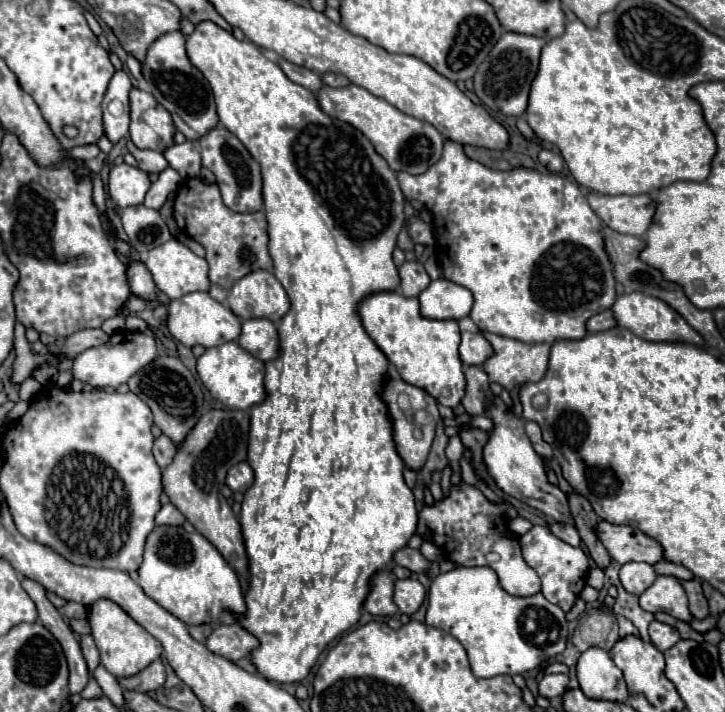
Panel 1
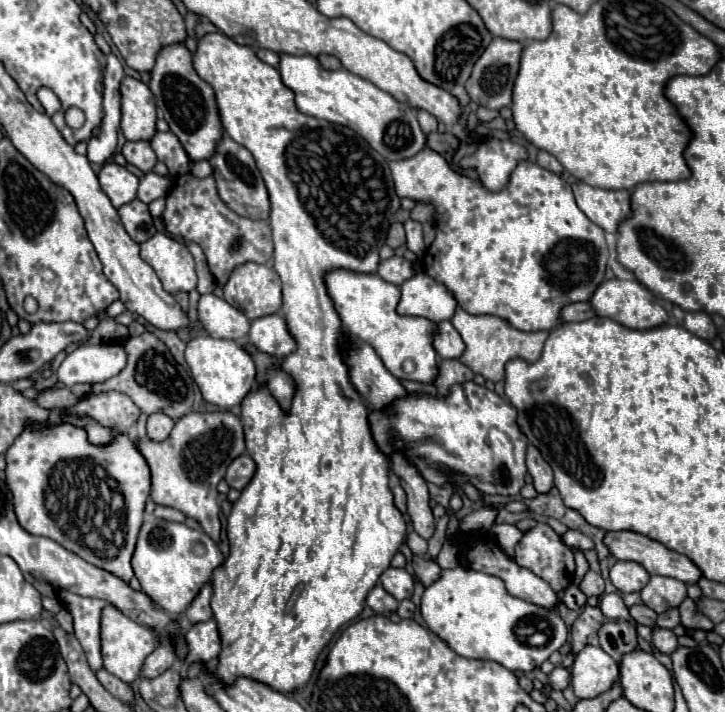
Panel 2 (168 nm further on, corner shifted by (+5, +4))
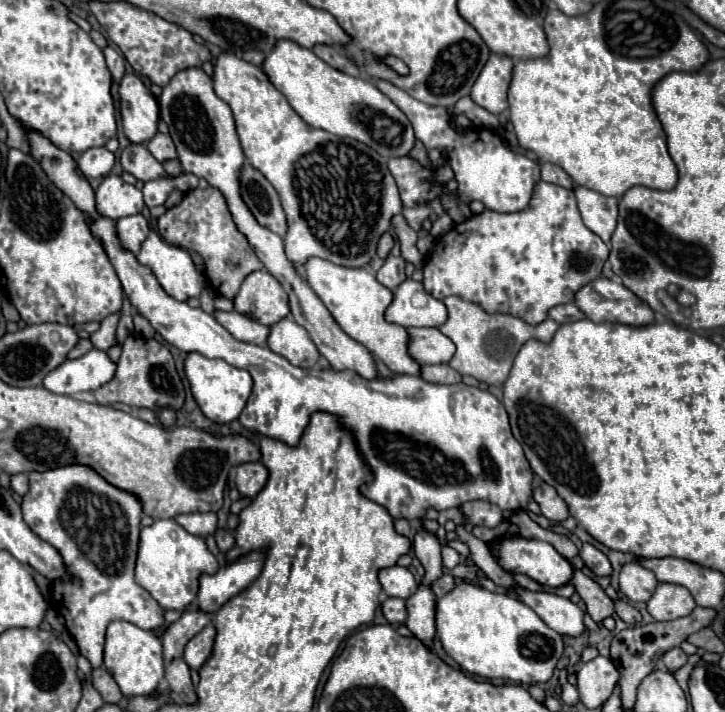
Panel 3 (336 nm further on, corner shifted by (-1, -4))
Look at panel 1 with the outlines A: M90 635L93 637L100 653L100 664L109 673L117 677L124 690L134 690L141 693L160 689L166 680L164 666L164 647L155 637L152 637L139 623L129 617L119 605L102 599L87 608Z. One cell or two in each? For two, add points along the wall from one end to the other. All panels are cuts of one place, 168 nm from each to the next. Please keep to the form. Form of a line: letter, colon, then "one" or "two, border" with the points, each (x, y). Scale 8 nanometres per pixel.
A: two, border (162, 659), (156, 658), (131, 676), (118, 679)

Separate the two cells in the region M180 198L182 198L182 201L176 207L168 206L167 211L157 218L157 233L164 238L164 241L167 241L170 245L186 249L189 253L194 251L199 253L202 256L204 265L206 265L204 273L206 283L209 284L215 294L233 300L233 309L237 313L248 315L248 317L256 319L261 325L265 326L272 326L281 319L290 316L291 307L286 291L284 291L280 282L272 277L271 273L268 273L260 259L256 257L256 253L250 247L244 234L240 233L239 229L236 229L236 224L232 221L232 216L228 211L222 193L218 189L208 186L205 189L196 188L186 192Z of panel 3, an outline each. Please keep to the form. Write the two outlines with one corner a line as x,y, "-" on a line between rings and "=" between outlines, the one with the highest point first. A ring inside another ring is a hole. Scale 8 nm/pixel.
214,187
196,188
181,195
182,201
176,207
168,206
167,211
157,218
157,233
164,241
202,256
206,265
204,276
206,283
215,294
234,300
246,276
253,271
265,269
263,263
243,233
236,229
226,201
=
266,269
248,274
233,301
237,313
265,326
272,326
291,314
286,291

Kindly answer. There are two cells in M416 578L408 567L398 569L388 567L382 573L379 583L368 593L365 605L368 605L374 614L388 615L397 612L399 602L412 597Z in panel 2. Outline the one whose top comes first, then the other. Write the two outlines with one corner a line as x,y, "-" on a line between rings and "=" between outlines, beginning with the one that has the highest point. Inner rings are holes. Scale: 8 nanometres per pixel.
390,566
382,573
379,582
386,592
390,593
396,601
401,602
412,597
415,580
414,574
408,567
398,569
=
381,582
368,593
365,600
365,605
368,605
374,614
388,615
393,611
397,612
399,602
382,588

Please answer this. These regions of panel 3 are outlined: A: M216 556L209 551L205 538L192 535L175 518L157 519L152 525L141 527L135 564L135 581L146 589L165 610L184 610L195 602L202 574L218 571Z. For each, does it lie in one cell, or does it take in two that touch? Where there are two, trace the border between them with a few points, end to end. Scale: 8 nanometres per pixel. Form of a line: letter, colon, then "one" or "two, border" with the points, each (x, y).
A: one

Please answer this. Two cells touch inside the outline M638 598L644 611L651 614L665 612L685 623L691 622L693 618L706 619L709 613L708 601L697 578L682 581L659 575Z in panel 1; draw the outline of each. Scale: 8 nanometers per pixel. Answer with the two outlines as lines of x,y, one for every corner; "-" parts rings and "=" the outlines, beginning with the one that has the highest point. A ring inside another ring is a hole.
659,575
638,598
640,607
651,614
665,612
685,623
693,619
683,584
675,577
=
694,578
690,581
682,581
683,588
688,597
689,612
695,619
703,620
708,617
709,606
705,599
700,579

